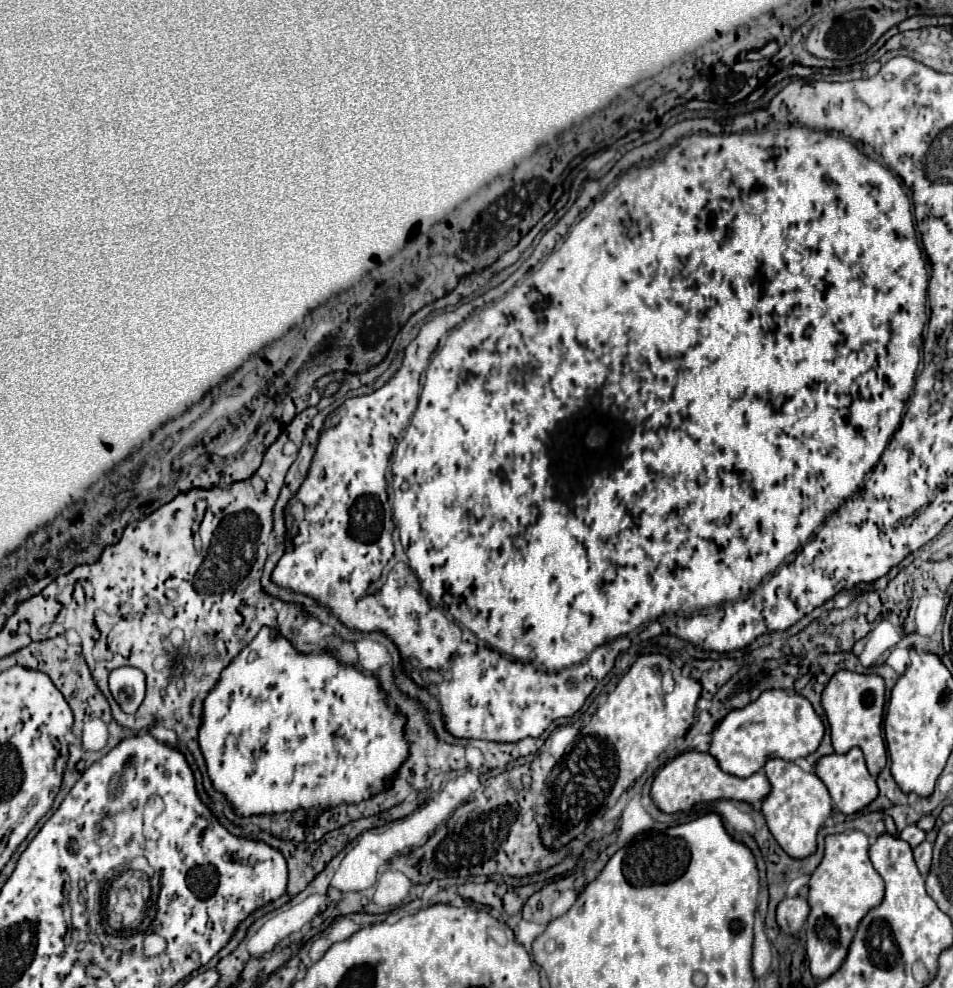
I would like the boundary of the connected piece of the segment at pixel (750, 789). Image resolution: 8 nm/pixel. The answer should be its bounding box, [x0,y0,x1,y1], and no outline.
[651,751,771,813]

